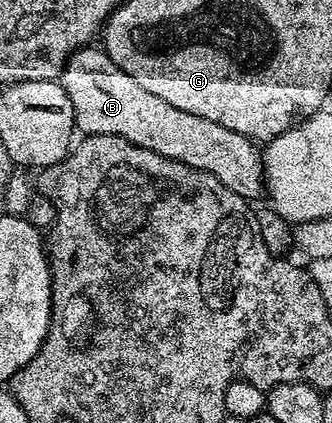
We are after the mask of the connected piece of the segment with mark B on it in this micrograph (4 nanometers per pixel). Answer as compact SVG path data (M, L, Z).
M94 47L78 49L66 61L60 77L61 86L72 102L74 123L79 133L87 136L99 136L99 134L119 136L136 146L144 146L144 150L152 150L156 154L172 158L201 172L212 174L212 178L224 182L224 186L228 186L232 194L240 194L240 198L251 202L258 202L261 196L263 199L266 192L266 167L262 165L264 152L255 141L249 140L244 134L228 130L216 122L208 122L208 118L200 118L196 114L188 114L188 110L176 110L176 106L168 106L164 98L156 98L156 94L144 90L144 86L140 86L136 78L124 74L124 70L117 68L101 47Z

